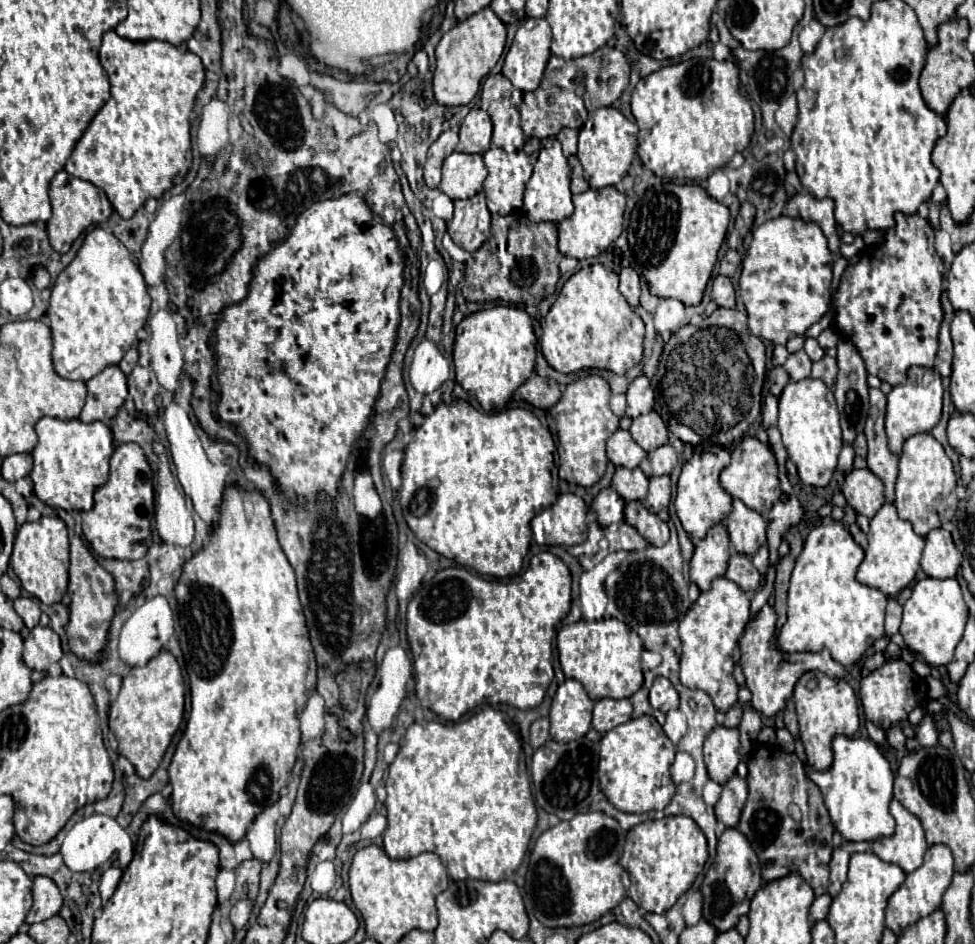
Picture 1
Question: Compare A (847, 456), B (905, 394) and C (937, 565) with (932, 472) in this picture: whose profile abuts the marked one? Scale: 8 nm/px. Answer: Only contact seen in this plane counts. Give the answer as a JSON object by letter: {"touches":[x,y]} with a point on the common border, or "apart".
{"A":"apart","B":{"touches":[911,436]},"C":{"touches":[934,529]}}

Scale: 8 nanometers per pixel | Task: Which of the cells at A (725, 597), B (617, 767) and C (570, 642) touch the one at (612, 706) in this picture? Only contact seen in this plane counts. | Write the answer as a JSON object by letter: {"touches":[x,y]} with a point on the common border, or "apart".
{"A":"apart","B":{"touches":[616,726]},"C":{"touches":[611,698]}}

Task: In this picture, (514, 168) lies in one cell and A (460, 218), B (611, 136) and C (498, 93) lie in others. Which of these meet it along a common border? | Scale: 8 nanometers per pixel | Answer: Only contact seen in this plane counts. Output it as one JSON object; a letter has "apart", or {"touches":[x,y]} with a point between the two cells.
{"A":{"touches":[485,202]},"B":"apart","C":{"touches":[506,150]}}

